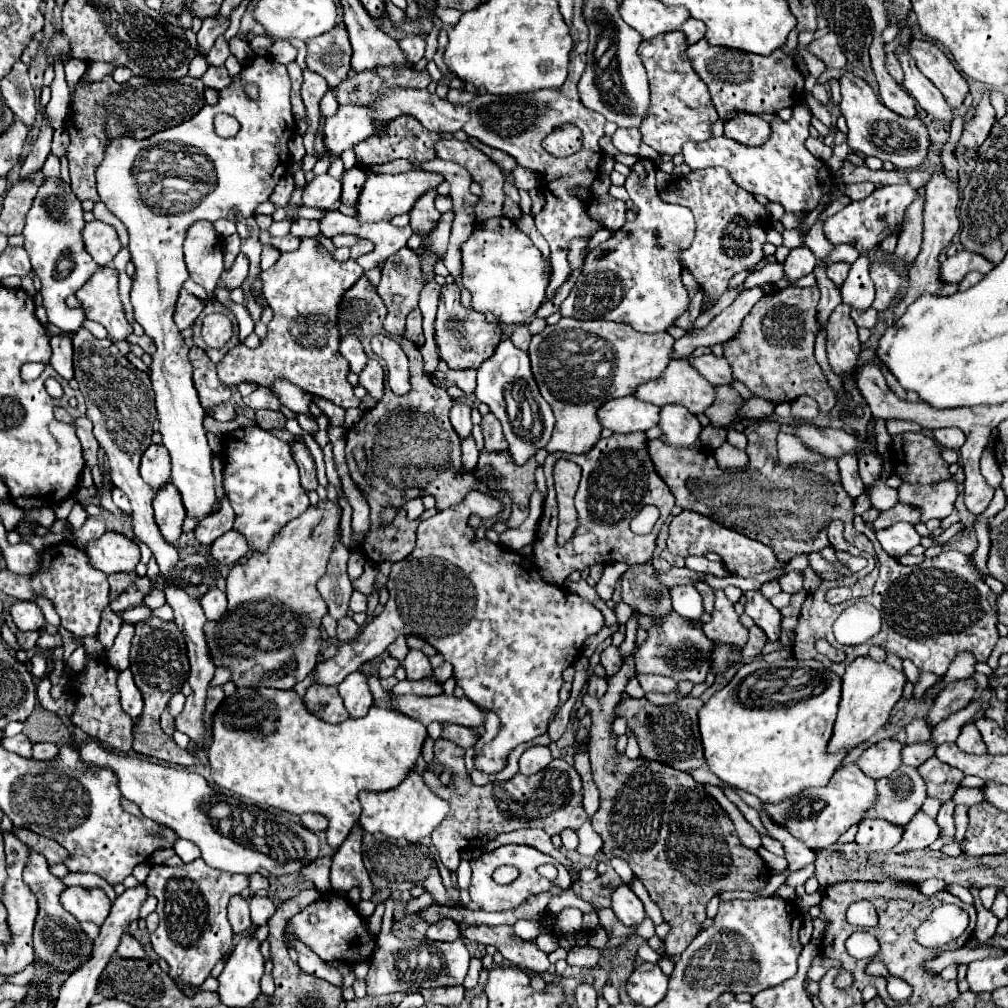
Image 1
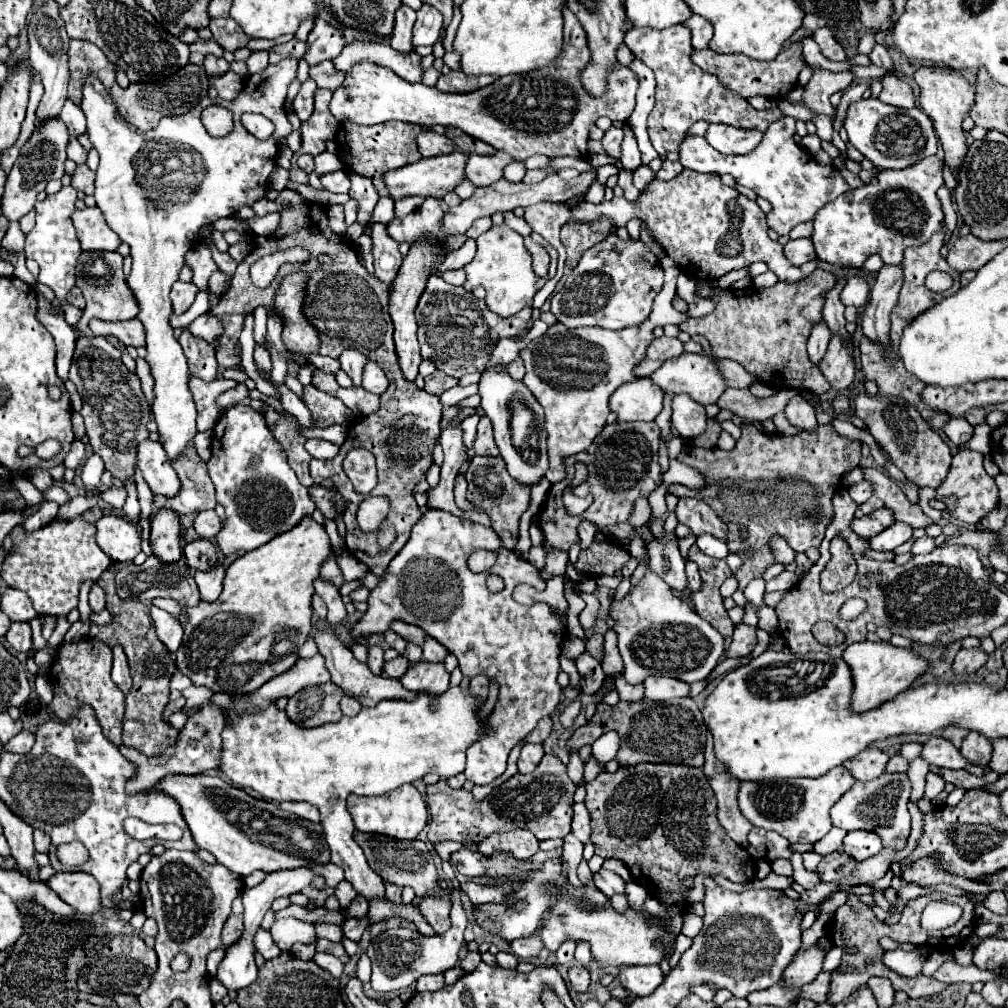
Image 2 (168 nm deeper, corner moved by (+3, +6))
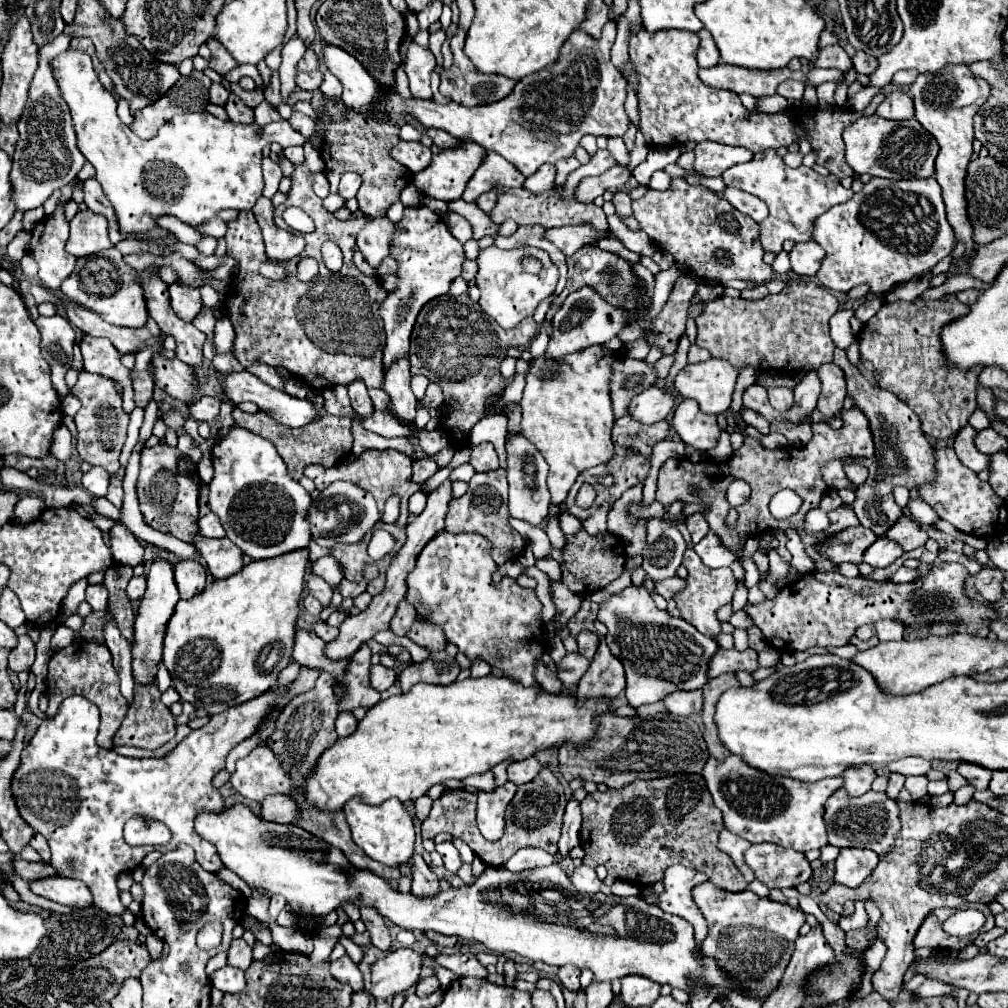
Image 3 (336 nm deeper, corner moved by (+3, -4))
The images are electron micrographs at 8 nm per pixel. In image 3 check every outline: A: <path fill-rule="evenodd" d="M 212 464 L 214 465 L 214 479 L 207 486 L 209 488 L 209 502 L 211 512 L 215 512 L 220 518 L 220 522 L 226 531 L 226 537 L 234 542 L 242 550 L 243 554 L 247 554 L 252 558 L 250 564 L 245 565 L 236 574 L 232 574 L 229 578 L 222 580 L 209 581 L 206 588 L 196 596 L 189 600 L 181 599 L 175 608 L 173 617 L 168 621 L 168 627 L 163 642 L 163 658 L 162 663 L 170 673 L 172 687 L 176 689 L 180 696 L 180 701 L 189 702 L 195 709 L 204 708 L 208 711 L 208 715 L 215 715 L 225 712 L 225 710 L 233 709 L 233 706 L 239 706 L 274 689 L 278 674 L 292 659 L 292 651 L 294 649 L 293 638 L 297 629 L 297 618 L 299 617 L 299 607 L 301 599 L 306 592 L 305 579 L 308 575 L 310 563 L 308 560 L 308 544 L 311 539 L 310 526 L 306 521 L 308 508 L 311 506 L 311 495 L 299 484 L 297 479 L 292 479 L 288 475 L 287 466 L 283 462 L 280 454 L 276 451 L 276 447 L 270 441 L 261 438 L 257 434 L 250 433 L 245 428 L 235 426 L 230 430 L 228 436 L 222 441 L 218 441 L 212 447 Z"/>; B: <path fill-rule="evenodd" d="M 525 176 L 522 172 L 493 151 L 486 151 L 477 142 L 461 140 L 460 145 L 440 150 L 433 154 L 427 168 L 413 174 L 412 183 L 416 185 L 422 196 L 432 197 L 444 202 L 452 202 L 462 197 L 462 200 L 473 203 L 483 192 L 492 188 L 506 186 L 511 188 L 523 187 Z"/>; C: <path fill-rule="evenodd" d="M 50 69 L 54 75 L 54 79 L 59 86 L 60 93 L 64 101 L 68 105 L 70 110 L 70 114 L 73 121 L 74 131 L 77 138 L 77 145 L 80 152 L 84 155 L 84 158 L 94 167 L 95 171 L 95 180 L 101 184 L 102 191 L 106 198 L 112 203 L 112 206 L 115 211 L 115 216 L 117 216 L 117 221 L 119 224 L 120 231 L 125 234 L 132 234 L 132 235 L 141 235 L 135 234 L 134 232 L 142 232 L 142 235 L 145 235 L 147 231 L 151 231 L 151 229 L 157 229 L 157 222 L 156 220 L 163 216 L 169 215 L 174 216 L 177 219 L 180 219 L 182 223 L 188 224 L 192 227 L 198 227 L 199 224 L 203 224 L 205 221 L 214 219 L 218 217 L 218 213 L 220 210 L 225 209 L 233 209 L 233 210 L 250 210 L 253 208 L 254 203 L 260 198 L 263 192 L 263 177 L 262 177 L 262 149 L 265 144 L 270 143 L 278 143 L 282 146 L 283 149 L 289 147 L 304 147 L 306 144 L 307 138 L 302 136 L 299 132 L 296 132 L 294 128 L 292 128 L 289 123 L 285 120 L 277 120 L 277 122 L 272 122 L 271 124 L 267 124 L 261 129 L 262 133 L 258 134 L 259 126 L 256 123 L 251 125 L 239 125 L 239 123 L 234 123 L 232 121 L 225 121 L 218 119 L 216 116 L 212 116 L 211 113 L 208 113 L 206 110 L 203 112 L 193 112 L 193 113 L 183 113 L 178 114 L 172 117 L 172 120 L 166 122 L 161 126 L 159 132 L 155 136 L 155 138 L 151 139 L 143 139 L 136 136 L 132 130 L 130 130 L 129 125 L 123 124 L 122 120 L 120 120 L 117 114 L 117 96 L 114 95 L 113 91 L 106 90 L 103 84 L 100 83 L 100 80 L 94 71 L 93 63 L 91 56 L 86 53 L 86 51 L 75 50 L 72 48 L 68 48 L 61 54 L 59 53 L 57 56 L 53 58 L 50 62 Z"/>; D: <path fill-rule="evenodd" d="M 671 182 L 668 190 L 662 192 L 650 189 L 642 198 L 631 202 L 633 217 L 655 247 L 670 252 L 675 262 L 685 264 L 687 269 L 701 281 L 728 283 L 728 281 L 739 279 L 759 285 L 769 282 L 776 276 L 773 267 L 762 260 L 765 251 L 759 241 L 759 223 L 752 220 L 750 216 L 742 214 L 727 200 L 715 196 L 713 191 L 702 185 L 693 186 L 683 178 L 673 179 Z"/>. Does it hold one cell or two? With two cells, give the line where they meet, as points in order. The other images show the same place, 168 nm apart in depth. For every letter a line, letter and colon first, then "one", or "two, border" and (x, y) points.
A: two, border (307, 549), (295, 549), (280, 556), (254, 560)
B: two, border (487, 151), (484, 159), (469, 178), (462, 196)
C: one
D: one

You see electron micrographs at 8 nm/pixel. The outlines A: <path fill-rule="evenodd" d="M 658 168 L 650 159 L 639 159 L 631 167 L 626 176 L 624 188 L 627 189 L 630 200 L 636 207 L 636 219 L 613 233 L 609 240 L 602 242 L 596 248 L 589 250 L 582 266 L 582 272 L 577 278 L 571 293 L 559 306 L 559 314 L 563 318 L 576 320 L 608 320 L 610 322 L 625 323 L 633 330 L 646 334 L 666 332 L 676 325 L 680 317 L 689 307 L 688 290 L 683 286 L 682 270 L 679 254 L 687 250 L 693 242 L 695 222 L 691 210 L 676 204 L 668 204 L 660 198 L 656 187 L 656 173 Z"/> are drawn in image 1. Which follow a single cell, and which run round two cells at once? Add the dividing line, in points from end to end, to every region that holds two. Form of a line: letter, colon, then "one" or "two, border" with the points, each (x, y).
A: one

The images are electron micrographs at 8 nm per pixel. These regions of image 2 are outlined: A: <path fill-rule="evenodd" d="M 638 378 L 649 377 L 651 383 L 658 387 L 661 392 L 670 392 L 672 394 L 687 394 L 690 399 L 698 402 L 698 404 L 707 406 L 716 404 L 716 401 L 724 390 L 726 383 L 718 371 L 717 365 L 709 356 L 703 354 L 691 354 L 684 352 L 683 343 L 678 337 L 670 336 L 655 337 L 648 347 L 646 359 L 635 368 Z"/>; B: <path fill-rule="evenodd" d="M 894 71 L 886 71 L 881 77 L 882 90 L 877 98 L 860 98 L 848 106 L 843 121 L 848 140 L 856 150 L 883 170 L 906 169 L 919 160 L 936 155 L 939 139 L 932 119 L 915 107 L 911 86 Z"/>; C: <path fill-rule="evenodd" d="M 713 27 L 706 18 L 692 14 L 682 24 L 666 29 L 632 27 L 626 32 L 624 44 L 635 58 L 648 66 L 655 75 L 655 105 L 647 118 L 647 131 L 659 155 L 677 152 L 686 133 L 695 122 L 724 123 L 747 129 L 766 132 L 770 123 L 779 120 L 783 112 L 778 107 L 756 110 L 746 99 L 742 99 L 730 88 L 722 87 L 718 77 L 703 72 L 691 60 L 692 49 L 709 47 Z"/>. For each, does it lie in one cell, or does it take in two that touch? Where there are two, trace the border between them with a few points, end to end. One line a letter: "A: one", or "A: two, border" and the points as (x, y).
A: two, border (683, 351), (677, 356), (666, 359), (648, 376)
B: two, border (878, 99), (883, 103), (890, 103), (896, 107), (915, 107)
C: two, border (683, 22), (690, 31), (690, 42), (693, 48)

